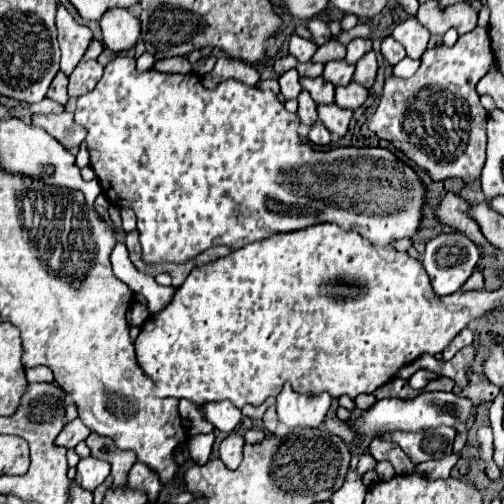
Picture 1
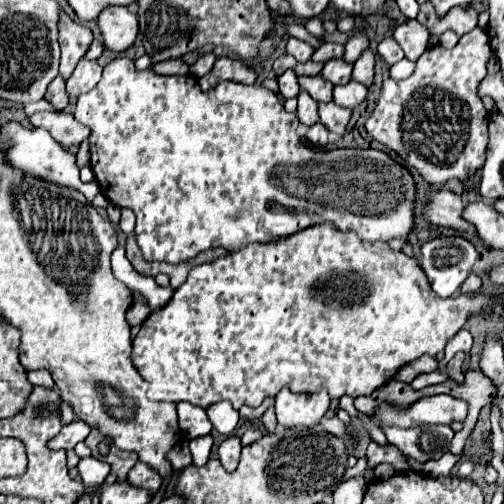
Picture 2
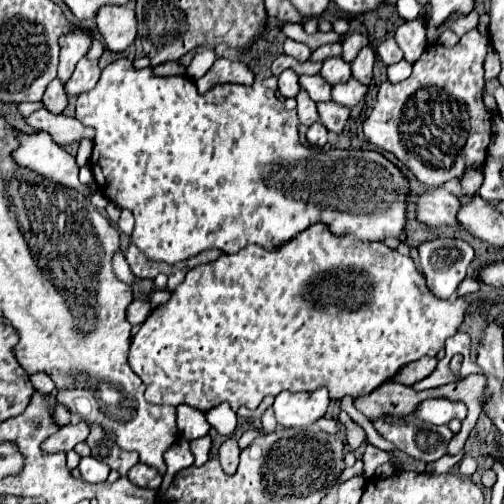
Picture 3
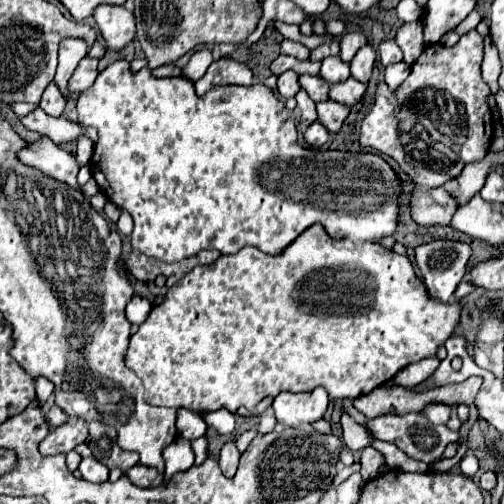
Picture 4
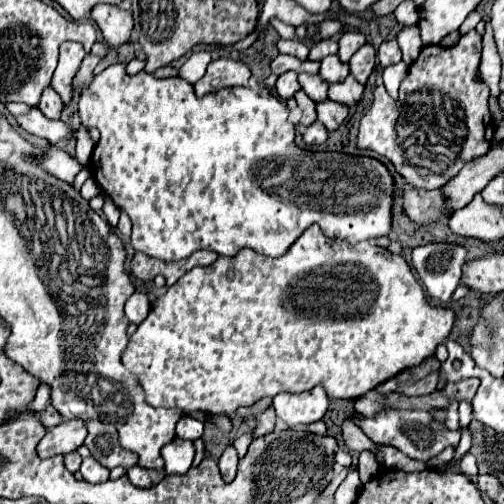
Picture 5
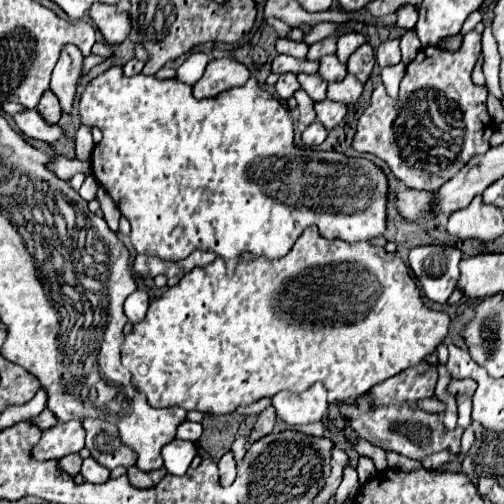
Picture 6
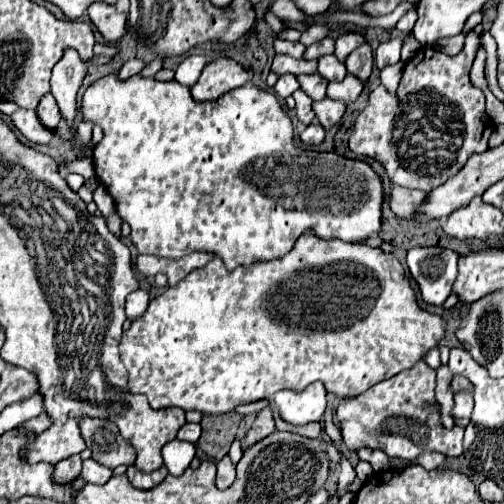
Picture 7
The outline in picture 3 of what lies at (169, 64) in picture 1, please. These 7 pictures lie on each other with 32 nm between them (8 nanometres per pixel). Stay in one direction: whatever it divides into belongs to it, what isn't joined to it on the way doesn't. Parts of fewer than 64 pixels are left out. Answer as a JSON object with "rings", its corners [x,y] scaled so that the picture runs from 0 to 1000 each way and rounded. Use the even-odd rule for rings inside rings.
{"rings":[[[329,123],[329,127],[317,127],[317,131],[302,135],[302,143],[310,151],[361,151],[365,147],[365,131],[357,131],[353,123]]]}

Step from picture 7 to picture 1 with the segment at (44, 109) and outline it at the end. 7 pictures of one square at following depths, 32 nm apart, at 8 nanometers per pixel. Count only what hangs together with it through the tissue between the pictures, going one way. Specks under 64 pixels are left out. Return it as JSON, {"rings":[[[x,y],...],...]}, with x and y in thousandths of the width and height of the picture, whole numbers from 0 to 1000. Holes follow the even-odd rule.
{"rings":[[[115,143],[115,147],[111,147],[111,155],[103,159],[99,175],[95,175],[91,194],[107,198],[107,202],[115,202],[115,206],[123,206],[123,210],[131,210],[131,202],[135,202],[131,171],[135,171],[135,151],[127,151],[123,143]]]}

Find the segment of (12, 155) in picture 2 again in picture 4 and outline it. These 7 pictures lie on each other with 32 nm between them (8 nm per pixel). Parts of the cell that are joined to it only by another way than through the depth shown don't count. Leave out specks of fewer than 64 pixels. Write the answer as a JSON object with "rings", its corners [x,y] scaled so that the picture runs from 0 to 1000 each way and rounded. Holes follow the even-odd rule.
{"rings":[[[83,274],[79,282],[63,282],[52,298],[44,298],[36,306],[36,313],[48,325],[60,325],[63,333],[75,333],[79,341],[87,341],[95,349],[103,349],[119,361],[131,361],[143,373],[159,373],[151,361],[151,349],[159,337],[151,313],[143,306],[127,302],[123,294],[115,294],[95,274]]]}

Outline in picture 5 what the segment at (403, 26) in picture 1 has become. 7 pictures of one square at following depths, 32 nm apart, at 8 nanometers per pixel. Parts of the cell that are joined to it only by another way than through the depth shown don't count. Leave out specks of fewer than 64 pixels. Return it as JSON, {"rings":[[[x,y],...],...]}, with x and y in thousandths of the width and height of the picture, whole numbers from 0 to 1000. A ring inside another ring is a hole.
{"rings":[[[825,52],[798,56],[798,63],[790,67],[790,87],[794,87],[794,99],[798,99],[798,119],[806,127],[817,127],[829,115],[833,99],[837,99],[829,56]]]}

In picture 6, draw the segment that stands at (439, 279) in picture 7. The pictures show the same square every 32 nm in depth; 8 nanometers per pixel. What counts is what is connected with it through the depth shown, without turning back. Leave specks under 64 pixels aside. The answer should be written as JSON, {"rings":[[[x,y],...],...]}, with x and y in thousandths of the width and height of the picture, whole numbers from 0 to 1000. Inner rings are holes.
{"rings":[[[833,488],[817,492],[810,508],[810,528],[829,552],[841,591],[881,603],[905,571],[913,548],[909,524],[917,500],[889,488]]]}

